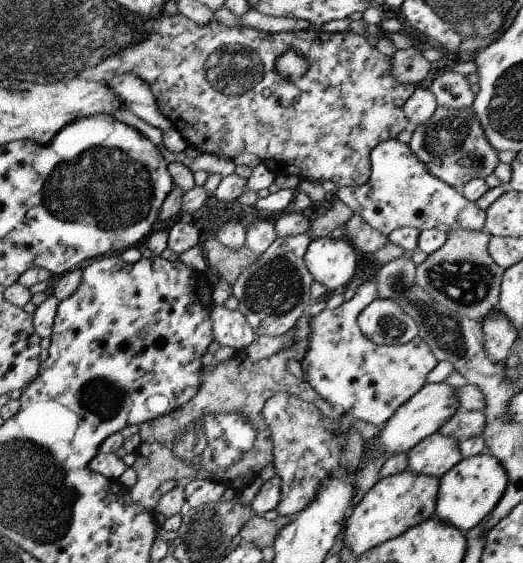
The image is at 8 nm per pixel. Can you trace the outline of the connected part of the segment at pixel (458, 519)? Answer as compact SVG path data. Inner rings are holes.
M476 454L463 458L438 480L433 517L463 534L472 530L474 526L483 524L500 501L506 487L506 474L498 460L490 454Z

